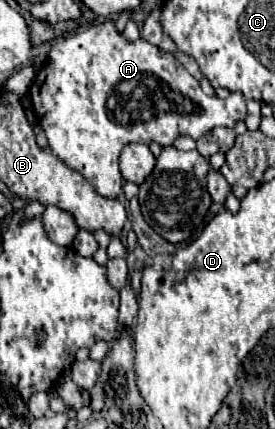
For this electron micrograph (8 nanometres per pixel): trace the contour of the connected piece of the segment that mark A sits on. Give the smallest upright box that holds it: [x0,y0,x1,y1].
[33,21,245,199]

